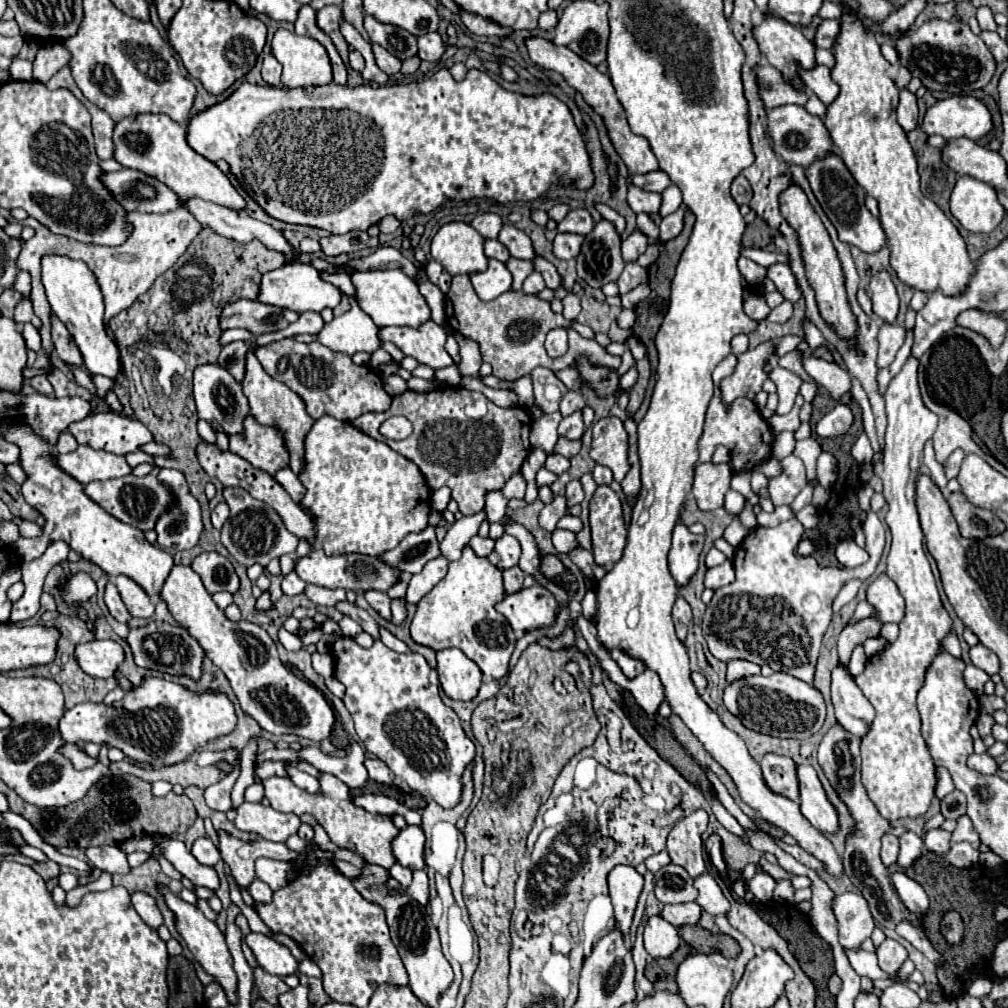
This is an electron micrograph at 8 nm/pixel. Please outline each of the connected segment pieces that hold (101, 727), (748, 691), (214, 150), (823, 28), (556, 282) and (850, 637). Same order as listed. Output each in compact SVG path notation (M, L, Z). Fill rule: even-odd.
M148 677L144 685L134 687L114 705L78 703L64 711L58 731L66 743L106 743L118 747L126 757L150 763L154 767L184 761L198 745L208 739L230 733L236 725L236 713L226 695L192 695L184 687Z
M772 673L770 677L754 675L734 681L724 691L724 705L726 709L736 715L744 727L786 739L810 739L814 733L820 731L826 719L826 703L822 693L788 673Z
M448 69L436 71L430 79L418 81L418 83L408 83L408 85L394 85L394 87L370 87L370 85L360 85L360 87L342 87L336 83L328 85L312 85L312 87L302 87L302 89L288 89L288 87L260 87L260 85L250 85L242 83L228 99L200 111L194 115L188 123L188 133L186 133L188 145L204 155L208 161L218 161L224 159L230 165L230 173L238 179L238 183L244 187L244 191L274 219L284 221L284 223L298 223L298 225L312 225L320 227L328 233L348 233L352 229L366 231L370 225L380 223L382 217L394 215L396 219L404 221L412 213L430 213L438 205L442 205L448 199L464 201L464 199L474 199L474 197L494 197L498 203L510 203L510 201L532 201L540 197L544 191L554 181L576 181L576 187L586 189L592 185L594 175L590 171L590 161L586 155L584 139L580 131L574 125L574 119L568 111L568 107L558 101L554 95L540 95L540 97L528 97L522 93L512 93L502 89L494 79L490 79L486 73L478 69L470 69L464 81L456 81Z
M826 19L818 25L814 35L814 45L820 49L830 49L840 29L840 19Z
M536 257L536 259L534 259L534 267L542 273L548 289L556 291L556 289L560 287L560 275L558 275L556 267L554 267L550 261L546 261L546 259L542 259L542 257Z
M870 615L866 619L860 619L860 621L852 623L852 625L846 625L837 641L839 662L848 665L850 653L854 651L854 647L862 645L866 639L870 639L874 635L878 637L880 629L882 629L882 623L880 623L880 619L876 619L876 615Z

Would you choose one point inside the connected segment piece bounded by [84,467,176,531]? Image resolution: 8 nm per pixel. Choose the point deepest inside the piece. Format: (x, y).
(139, 501)

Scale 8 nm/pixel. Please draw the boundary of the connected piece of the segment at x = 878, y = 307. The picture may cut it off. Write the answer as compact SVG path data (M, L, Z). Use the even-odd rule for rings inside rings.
M880 271L870 279L870 299L874 313L886 323L894 323L898 315L898 293L888 275L888 271Z

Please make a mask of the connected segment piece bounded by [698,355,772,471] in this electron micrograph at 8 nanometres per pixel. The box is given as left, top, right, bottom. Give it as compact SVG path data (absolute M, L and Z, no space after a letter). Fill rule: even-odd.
M728 355L712 373L714 379L714 397L708 405L706 411L706 423L704 423L704 433L699 441L699 459L698 462L708 462L719 445L725 445L732 455L732 467L736 471L740 469L752 469L754 465L762 463L762 459L768 459L770 455L770 447L772 447L772 431L768 427L768 423L762 419L762 415L758 413L758 407L752 399L734 399L732 403L728 403L728 407L724 407L724 401L720 399L720 379L732 375L732 371L736 369L736 357Z

